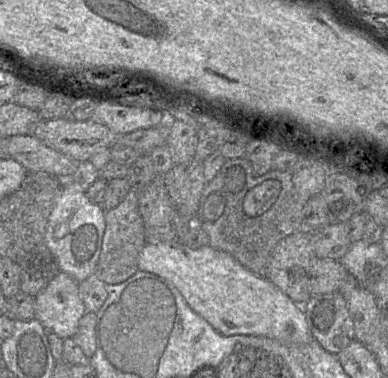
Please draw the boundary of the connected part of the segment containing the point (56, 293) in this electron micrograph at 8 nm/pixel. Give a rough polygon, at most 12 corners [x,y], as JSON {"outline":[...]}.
{"outline":[[60,271],[34,296],[35,319],[72,338],[86,313],[79,282]]}

